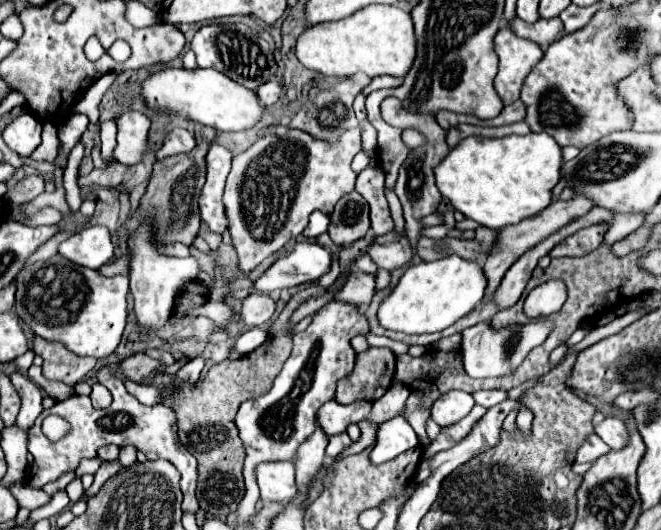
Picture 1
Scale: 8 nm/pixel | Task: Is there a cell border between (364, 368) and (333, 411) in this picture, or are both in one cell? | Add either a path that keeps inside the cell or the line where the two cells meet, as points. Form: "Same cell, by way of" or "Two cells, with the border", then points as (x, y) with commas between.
Two cells, with the border (334, 399), (337, 402), (340, 402), (344, 405), (356, 402), (357, 400), (368, 400), (372, 403)

